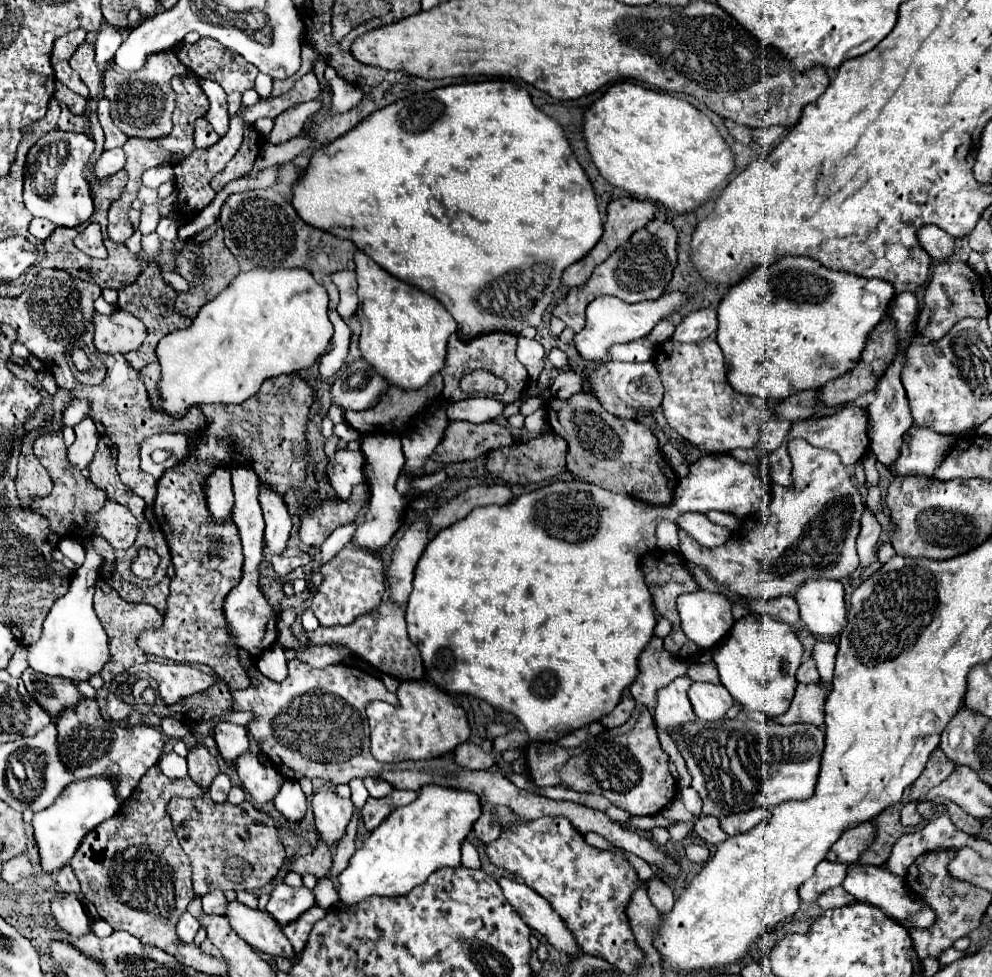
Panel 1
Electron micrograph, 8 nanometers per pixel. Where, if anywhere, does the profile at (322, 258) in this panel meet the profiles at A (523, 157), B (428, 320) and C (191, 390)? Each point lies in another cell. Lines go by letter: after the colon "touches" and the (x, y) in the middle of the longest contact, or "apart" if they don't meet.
A: touches (313, 225)
B: touches (353, 260)
C: touches (294, 268)

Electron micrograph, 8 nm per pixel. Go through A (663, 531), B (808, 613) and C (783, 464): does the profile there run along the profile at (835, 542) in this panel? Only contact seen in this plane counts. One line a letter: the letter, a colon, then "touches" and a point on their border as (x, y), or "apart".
A: touches (678, 539)
B: touches (816, 579)
C: touches (790, 472)

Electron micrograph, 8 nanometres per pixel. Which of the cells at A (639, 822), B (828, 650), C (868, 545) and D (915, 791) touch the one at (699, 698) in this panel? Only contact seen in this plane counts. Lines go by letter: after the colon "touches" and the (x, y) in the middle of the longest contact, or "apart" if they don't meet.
A: apart
B: apart
C: apart
D: apart

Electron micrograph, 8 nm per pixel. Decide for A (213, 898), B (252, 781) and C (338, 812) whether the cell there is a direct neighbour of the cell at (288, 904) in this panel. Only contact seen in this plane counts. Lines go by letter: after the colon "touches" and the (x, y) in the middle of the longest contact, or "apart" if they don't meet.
A: apart
B: apart
C: apart

